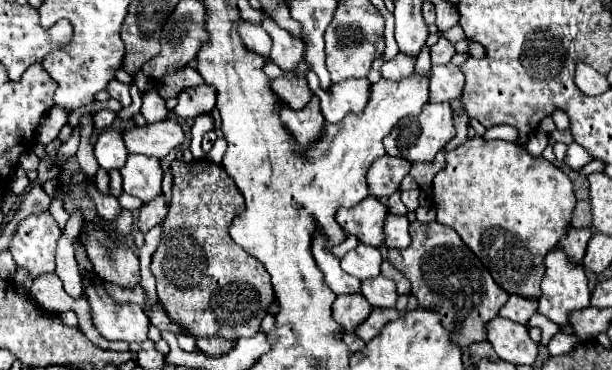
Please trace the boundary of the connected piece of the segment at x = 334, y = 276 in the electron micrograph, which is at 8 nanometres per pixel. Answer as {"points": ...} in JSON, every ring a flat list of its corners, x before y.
{"points":[[316,236,314,238,314,244,312,244,312,254,314,254,314,260,318,264,318,268,322,270,324,278,326,278,326,284,336,292,336,294,356,294,360,292,360,280,346,274,342,268,340,268,340,260,336,260,332,256,330,250,324,248,326,240,322,236]]}

